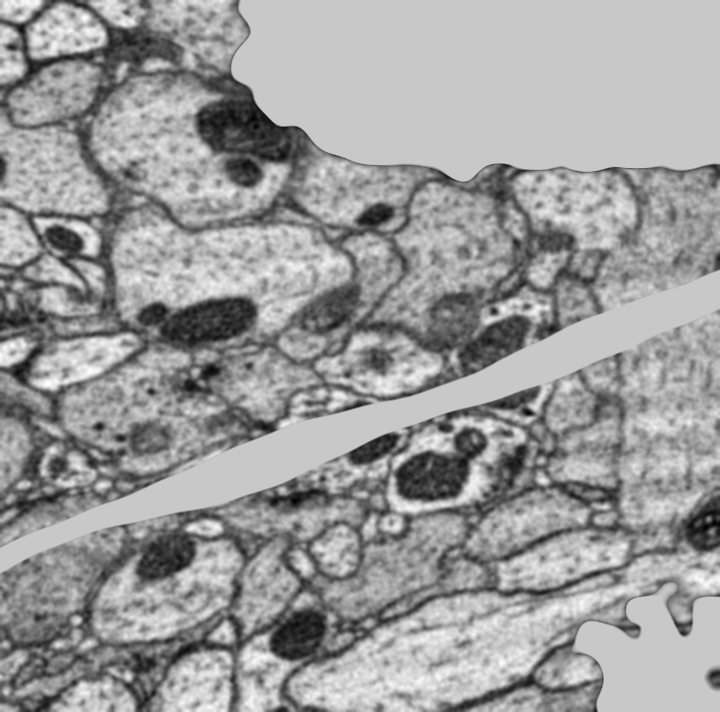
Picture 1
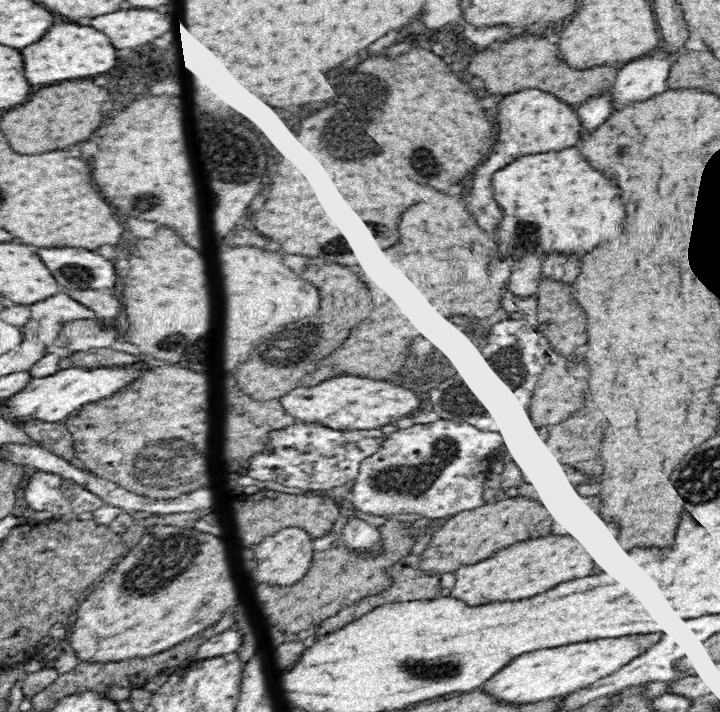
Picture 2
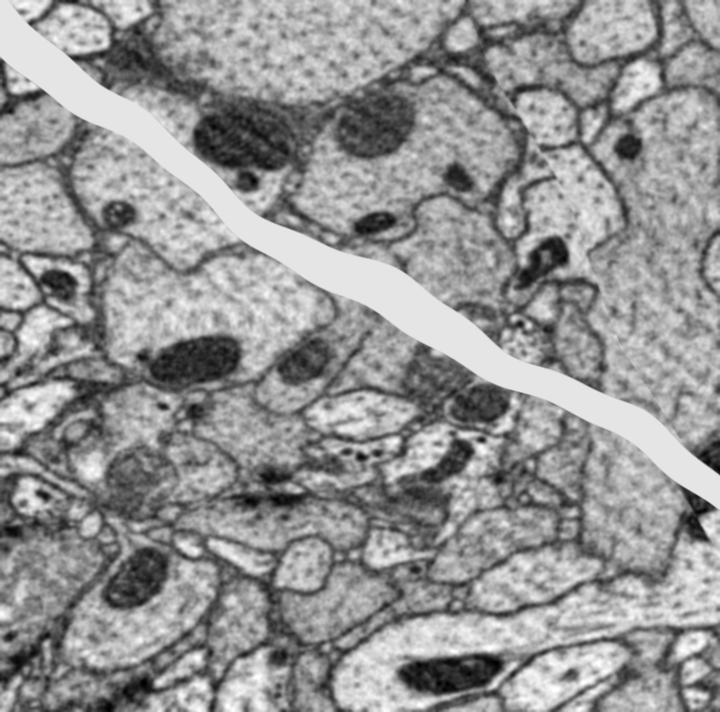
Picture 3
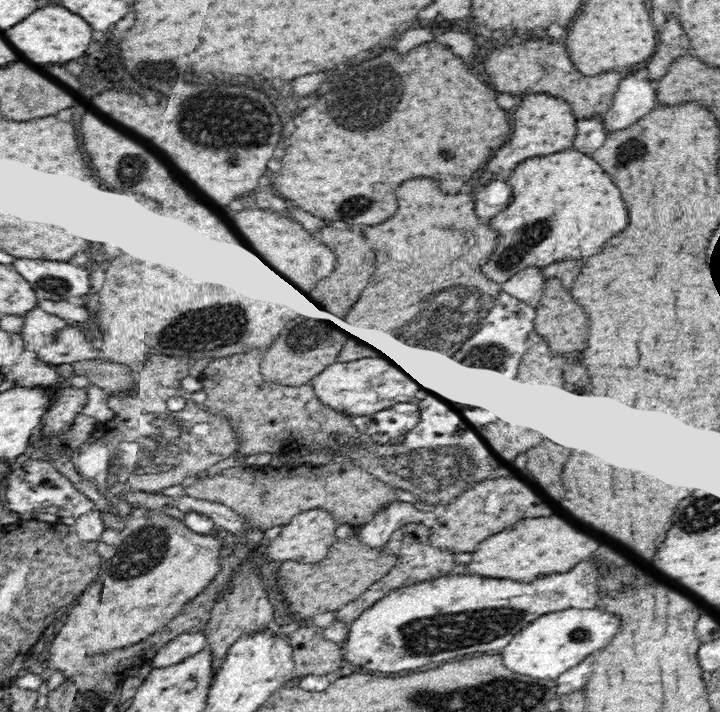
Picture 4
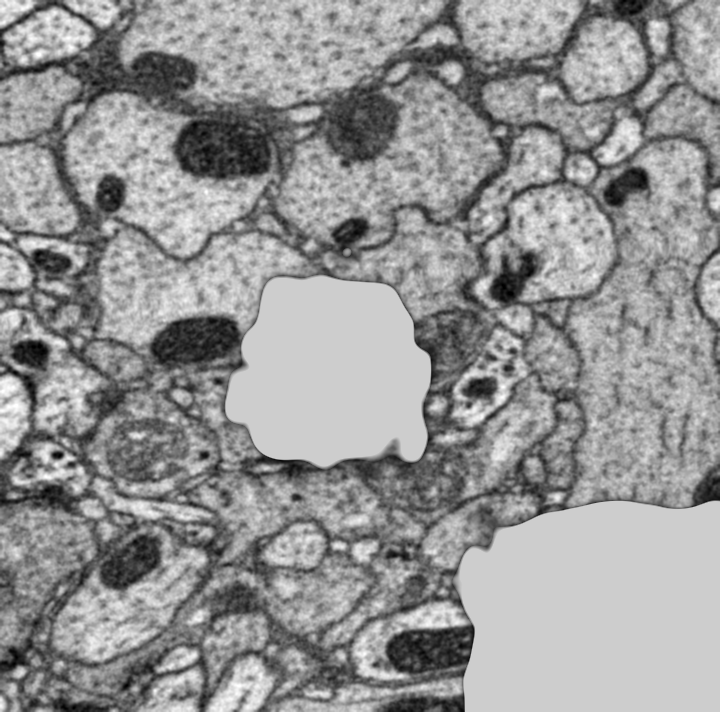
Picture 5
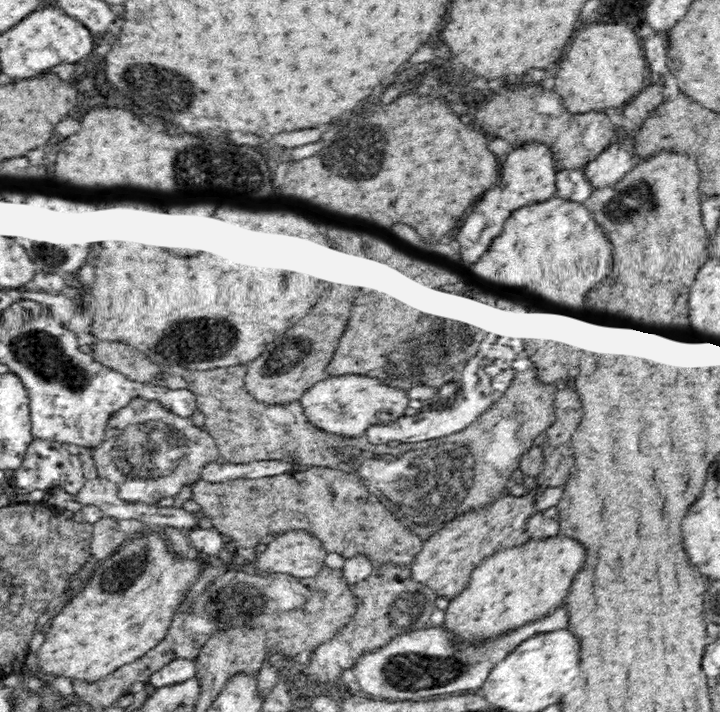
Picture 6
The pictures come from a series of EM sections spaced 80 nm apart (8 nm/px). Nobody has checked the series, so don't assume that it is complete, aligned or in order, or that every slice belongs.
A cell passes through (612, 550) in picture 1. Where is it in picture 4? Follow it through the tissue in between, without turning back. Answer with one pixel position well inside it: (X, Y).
(539, 547)

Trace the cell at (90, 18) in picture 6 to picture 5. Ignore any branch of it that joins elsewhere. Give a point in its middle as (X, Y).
(101, 11)

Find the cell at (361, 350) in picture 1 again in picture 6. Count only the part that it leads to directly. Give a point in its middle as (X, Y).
(346, 408)

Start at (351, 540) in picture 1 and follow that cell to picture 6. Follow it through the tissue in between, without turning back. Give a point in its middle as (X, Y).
(297, 554)

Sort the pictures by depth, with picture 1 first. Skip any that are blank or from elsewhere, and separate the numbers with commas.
1, 2, 3, 4, 5, 6

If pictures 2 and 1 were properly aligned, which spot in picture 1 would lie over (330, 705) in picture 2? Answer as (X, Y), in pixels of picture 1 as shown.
(382, 703)

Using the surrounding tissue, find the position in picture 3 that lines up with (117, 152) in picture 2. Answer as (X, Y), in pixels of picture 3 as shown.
(95, 161)

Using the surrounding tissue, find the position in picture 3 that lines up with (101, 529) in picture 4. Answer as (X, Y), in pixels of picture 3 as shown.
(102, 533)

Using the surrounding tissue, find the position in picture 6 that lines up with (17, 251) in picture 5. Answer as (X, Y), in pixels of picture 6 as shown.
(19, 242)

